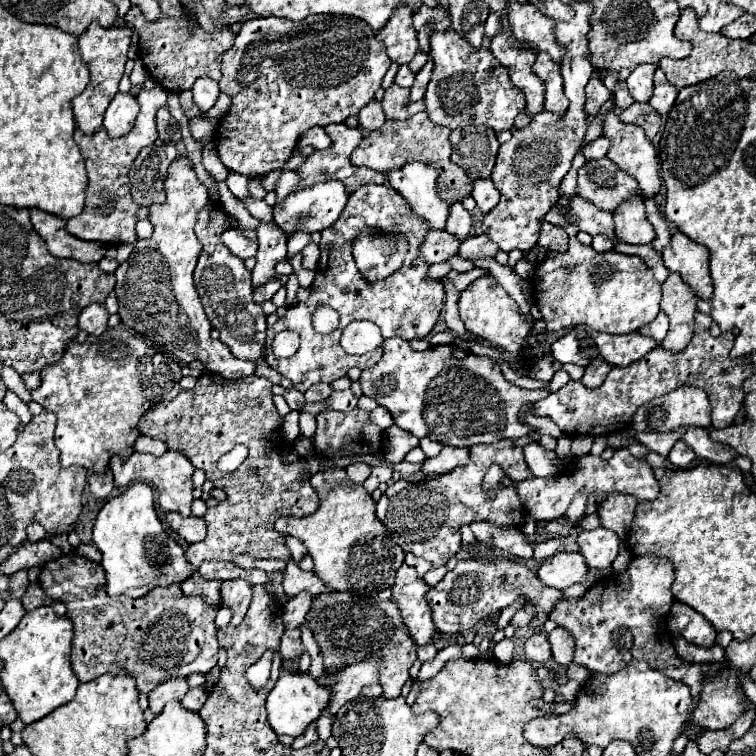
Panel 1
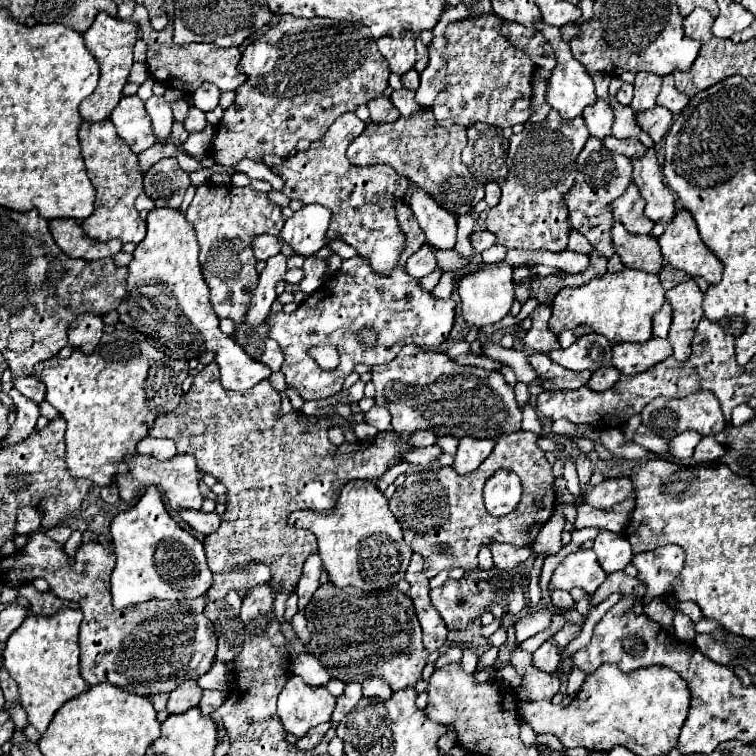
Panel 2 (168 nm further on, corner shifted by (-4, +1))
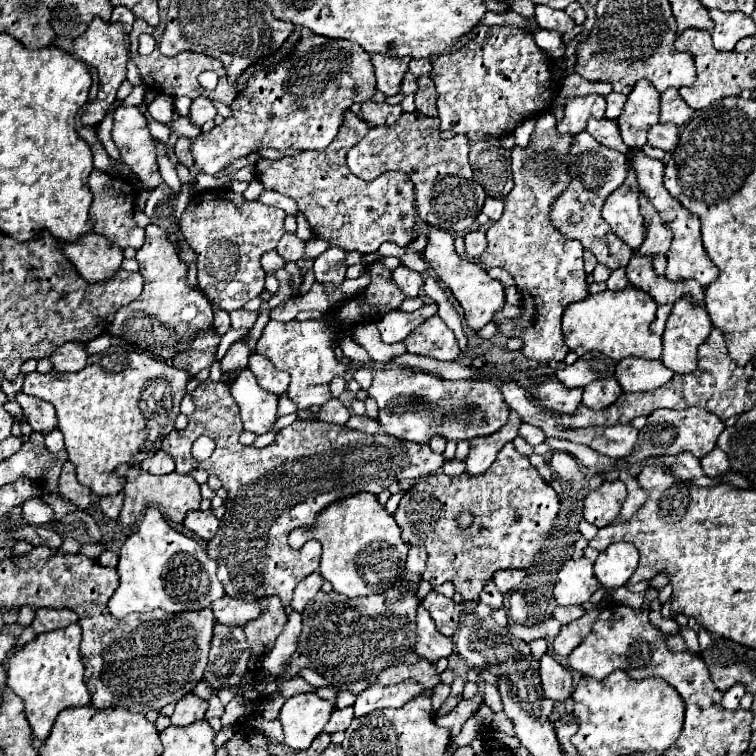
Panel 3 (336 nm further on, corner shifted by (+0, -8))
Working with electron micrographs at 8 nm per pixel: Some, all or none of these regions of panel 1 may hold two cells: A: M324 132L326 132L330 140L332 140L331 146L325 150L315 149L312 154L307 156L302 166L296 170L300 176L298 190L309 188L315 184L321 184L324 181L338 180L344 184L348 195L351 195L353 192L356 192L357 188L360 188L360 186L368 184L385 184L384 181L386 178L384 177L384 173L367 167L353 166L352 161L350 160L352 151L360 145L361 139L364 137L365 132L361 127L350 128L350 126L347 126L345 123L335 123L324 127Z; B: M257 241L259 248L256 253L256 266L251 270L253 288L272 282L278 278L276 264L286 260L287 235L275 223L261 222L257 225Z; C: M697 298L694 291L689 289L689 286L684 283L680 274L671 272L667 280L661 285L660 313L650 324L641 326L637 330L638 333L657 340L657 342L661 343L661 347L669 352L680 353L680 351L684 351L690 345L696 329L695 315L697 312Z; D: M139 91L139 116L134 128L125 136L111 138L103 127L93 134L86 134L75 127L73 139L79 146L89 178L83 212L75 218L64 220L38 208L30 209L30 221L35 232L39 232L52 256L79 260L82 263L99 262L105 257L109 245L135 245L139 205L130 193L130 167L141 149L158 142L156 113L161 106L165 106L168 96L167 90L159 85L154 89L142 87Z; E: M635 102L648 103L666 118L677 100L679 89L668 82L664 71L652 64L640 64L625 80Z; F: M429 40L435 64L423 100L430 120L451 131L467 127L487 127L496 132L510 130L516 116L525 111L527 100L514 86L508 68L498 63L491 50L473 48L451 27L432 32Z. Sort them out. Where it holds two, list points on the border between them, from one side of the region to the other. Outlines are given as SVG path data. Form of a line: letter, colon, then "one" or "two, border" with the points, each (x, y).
A: one
B: one
C: two, border (661, 311), (666, 314), (668, 319), (666, 335), (661, 343)
D: two, border (67, 220), (65, 226), (73, 235), (81, 239), (100, 241), (107, 246)
E: two, border (657, 67), (652, 77), (652, 95), (647, 102)
F: one

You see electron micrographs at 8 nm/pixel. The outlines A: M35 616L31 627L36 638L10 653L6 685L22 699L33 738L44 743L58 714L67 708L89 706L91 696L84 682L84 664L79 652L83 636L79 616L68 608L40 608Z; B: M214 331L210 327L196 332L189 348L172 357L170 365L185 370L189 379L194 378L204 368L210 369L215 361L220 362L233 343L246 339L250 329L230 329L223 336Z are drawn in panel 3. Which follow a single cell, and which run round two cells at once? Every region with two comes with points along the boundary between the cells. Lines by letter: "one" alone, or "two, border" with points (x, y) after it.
A: two, border (77, 623), (68, 624), (63, 628), (36, 635)
B: two, border (222, 336), (215, 350), (213, 357), (215, 360)

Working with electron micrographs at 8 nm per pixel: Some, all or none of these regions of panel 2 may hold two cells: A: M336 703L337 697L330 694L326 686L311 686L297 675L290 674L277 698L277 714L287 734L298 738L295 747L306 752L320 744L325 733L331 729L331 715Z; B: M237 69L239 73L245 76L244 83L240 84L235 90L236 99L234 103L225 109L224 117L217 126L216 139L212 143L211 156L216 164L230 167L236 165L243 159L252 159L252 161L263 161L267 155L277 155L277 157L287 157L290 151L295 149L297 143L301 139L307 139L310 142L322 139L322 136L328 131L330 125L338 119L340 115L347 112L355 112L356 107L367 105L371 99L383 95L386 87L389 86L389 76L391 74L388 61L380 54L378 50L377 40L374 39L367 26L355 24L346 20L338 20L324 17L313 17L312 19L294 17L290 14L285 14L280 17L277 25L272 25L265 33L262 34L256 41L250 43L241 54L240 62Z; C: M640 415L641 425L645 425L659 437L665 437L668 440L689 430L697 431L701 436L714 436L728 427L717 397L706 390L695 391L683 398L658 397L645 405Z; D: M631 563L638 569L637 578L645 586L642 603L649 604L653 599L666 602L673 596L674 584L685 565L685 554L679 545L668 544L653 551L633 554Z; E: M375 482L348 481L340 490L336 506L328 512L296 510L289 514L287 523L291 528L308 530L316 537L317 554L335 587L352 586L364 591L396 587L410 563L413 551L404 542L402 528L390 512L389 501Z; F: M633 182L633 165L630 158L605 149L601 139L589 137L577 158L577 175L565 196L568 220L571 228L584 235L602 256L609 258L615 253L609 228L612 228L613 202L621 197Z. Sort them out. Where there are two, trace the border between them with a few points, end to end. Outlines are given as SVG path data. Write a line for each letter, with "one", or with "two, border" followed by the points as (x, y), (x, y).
A: two, border (329, 722), (325, 721), (316, 724), (298, 738)
B: one
C: one
D: one
E: one
F: one

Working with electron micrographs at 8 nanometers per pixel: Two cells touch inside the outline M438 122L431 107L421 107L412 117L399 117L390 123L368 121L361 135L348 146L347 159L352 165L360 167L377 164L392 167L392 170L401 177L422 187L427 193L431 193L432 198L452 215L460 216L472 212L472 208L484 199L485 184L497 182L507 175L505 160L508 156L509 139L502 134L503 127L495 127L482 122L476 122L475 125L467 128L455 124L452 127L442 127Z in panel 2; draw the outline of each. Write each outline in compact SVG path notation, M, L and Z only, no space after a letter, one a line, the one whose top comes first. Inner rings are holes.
M421 107L412 117L399 117L390 123L367 125L346 151L352 165L364 167L384 164L432 194L440 206L452 215L460 216L473 211L473 207L485 196L485 183L472 175L462 162L462 150L467 142L467 128L461 125L442 127L435 119L431 107Z
M482 122L467 127L467 142L461 159L482 183L497 182L508 173L505 160L509 139L504 137L502 129Z

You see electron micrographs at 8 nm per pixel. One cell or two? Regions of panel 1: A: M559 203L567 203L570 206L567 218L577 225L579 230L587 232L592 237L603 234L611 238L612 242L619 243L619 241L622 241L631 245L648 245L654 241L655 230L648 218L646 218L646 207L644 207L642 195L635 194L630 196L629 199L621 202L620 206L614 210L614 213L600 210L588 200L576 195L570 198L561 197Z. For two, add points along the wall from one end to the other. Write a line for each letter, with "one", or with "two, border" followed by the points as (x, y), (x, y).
A: two, border (613, 213), (614, 233), (619, 240)

